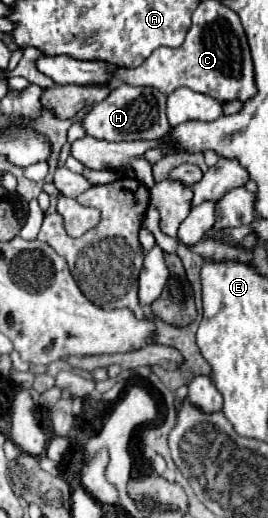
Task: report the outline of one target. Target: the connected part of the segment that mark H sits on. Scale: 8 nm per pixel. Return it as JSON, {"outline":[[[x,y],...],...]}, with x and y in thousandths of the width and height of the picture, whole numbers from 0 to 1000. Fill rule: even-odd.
{"outline":[[[444,164],[414,172],[399,191],[347,203],[347,210],[317,222],[310,245],[325,261],[392,272],[571,272],[608,268],[631,257],[631,237],[616,222],[616,183],[578,168],[504,168],[504,164]]]}

